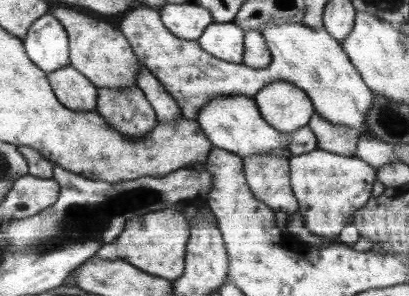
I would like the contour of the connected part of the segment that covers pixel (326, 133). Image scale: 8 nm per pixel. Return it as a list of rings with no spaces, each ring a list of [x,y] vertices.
[[[316,113],[310,118],[308,126],[317,136],[318,149],[345,155],[346,158],[356,157],[360,138],[355,128],[334,124]]]

